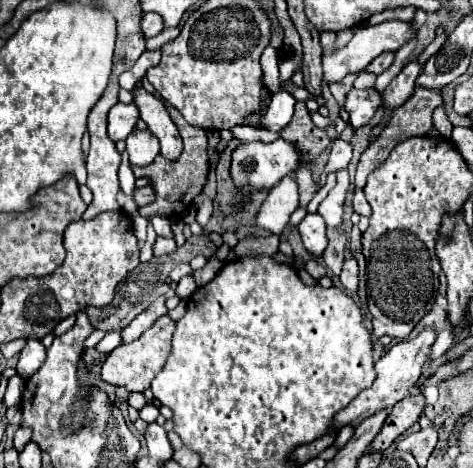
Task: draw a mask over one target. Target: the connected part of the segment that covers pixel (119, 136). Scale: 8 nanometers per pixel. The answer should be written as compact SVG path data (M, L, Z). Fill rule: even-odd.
M116 103L108 113L108 135L114 143L124 141L138 121L138 109L134 103Z

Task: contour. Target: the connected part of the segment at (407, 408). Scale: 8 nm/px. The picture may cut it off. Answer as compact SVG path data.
M422 393L406 395L400 403L396 403L392 413L386 417L380 433L374 437L370 447L376 451L386 451L396 437L400 437L406 429L410 429L418 421L424 407L426 407L426 399Z

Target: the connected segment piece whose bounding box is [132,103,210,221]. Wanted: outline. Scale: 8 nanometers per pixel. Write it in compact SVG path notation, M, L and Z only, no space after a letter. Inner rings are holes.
M166 103L166 109L170 111L170 117L176 123L176 127L178 127L178 131L180 131L180 135L184 139L184 151L182 151L182 155L176 161L168 161L166 157L158 155L154 159L154 163L150 163L146 167L132 167L132 171L134 171L136 177L148 177L150 183L152 183L152 189L156 193L156 201L140 207L138 213L142 217L146 217L146 219L158 215L162 219L176 221L176 219L184 217L184 213L192 205L194 197L200 195L202 187L206 185L208 173L210 173L210 161L208 161L208 153L206 153L206 145L208 145L206 131L200 131L200 127L190 125L170 103Z

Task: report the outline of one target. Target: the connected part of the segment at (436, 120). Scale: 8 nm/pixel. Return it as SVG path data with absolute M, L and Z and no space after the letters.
M441 104L434 110L432 115L432 124L433 127L439 131L442 137L446 139L451 138L453 125L446 115L444 104Z

